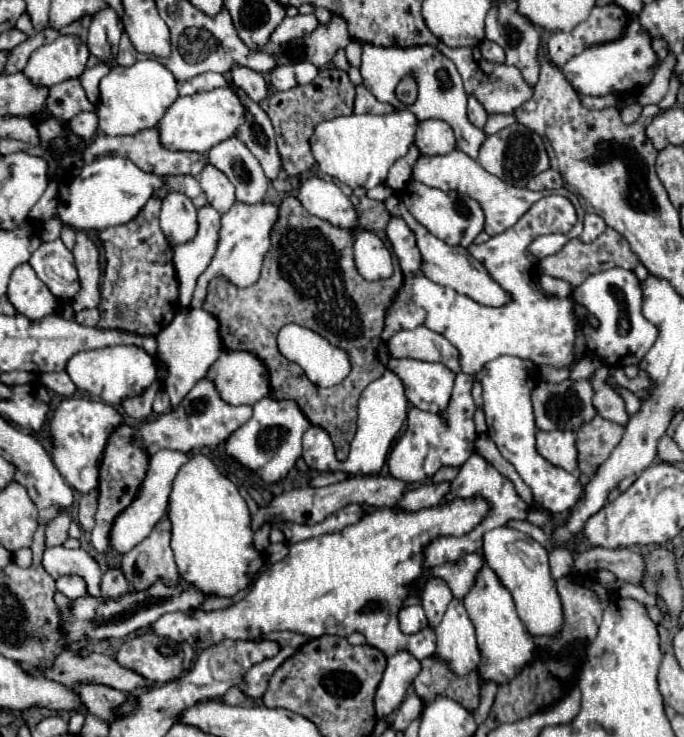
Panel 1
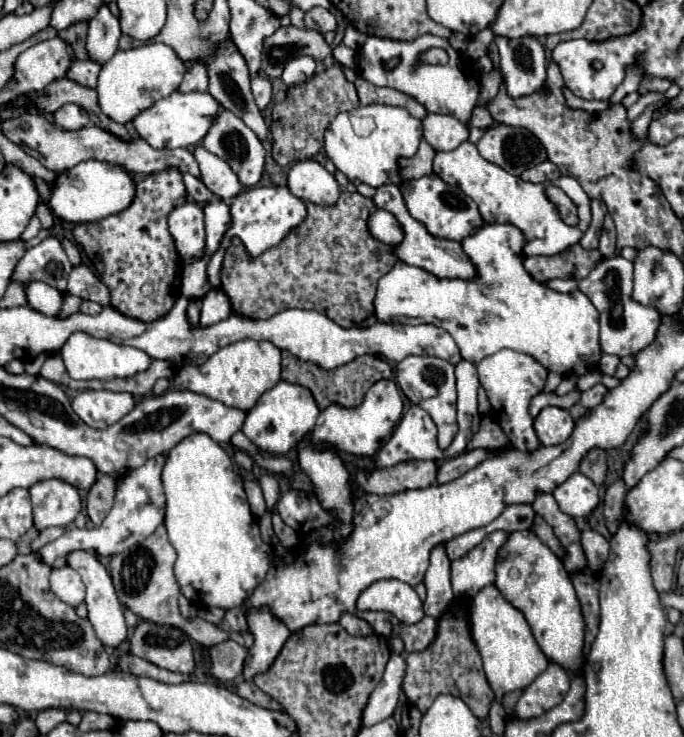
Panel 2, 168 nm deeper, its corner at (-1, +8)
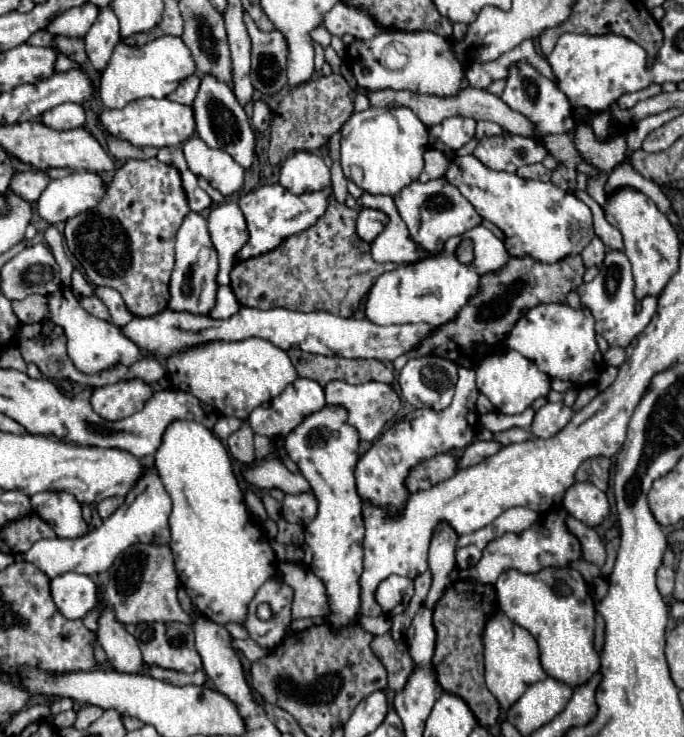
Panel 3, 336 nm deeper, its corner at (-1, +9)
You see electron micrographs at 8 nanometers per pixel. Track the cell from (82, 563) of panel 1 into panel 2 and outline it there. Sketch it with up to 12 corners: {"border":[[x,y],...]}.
{"border":[[96,553],[68,565],[86,585],[88,621],[106,647],[128,637],[110,573]]}

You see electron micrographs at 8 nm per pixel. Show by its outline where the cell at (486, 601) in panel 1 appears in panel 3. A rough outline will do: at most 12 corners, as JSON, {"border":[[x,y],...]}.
{"border":[[500,608],[484,628],[486,686],[508,710],[548,674]]}

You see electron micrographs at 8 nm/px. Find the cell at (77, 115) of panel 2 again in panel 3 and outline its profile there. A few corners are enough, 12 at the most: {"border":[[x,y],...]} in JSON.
{"border":[[74,102],[54,106],[42,122],[54,130],[84,126],[84,108]]}

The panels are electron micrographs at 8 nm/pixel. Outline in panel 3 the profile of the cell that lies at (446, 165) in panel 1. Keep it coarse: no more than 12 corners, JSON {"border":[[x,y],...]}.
{"border":[[452,156],[444,178],[552,264],[594,238],[590,208],[552,182]]}

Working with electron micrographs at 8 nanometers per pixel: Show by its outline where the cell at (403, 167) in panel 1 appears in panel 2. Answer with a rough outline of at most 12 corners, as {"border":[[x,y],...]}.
{"border":[[422,139],[412,159],[402,159],[404,179],[432,173],[436,151]]}

